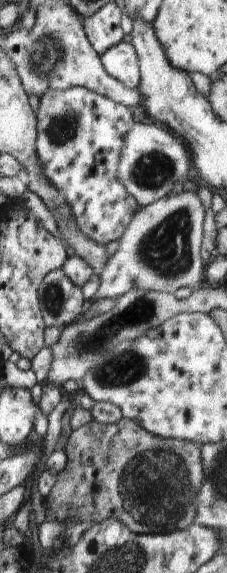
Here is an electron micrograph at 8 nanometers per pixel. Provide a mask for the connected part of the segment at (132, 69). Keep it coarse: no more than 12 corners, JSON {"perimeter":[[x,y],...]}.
{"perimeter":[[121,41],[100,56],[109,76],[140,85],[138,54]]}

